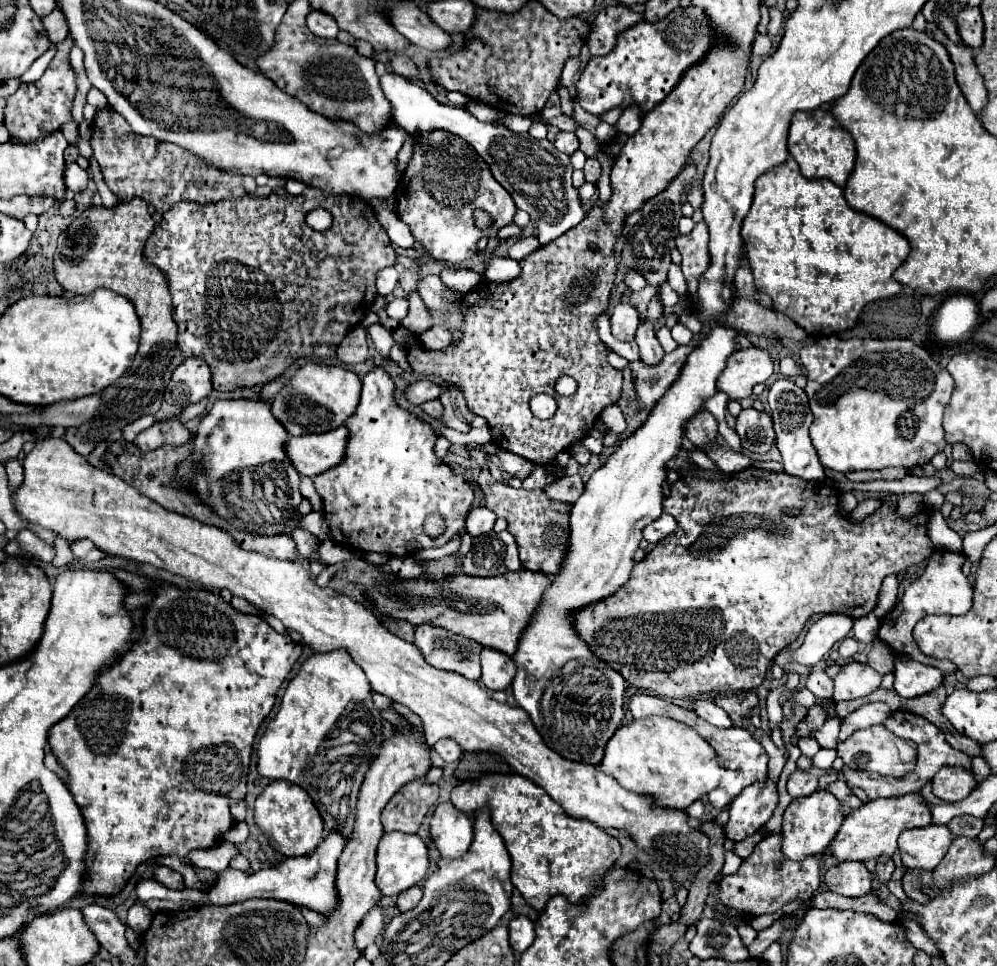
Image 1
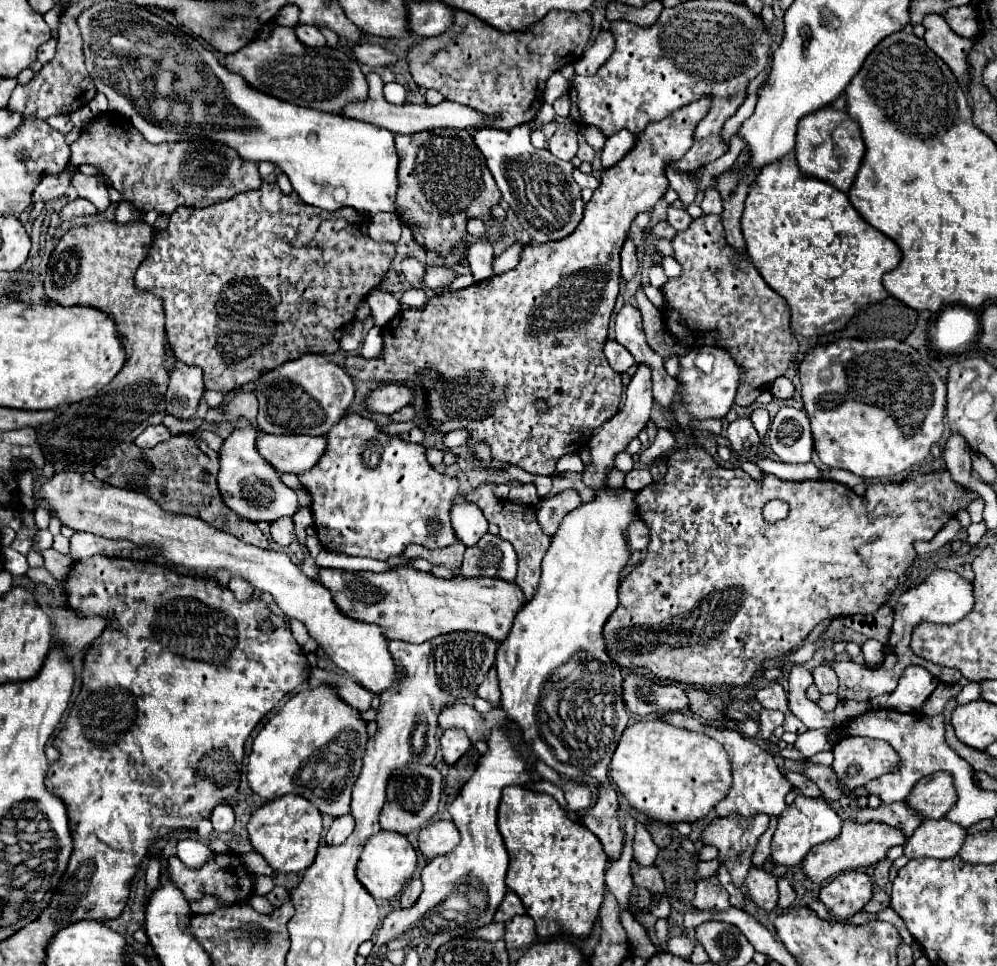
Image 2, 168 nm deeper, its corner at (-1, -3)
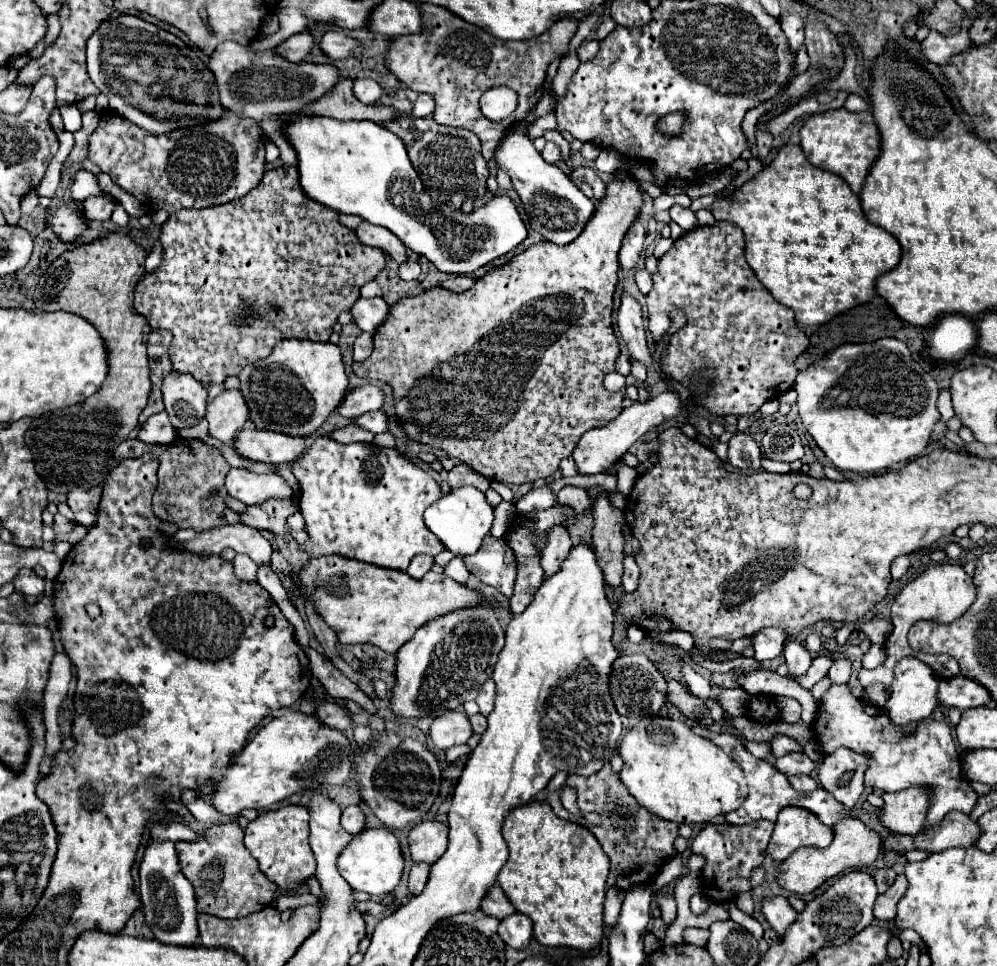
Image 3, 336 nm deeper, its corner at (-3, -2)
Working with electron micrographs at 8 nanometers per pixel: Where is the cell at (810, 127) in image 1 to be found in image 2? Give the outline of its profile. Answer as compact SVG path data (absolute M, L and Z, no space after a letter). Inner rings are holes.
M824 107L798 121L796 157L798 157L798 167L804 175L818 177L846 193L854 181L862 155L864 155L864 141L860 135L860 127L856 125L856 121L848 117L846 111Z

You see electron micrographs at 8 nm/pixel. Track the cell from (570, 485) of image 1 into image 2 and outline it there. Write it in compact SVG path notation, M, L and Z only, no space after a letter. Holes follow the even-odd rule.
M566 489L566 491L560 491L556 495L540 499L540 503L536 507L536 517L538 517L538 523L540 523L542 531L548 533L548 535L554 535L560 521L572 509L576 509L576 505L580 505L580 503L582 503L580 495L574 489Z

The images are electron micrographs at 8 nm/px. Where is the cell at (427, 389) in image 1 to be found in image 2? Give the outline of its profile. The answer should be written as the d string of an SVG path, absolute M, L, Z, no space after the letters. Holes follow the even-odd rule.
M390 383L390 385L382 387L382 389L372 391L366 403L368 403L368 409L372 409L372 411L392 415L392 413L400 411L402 407L410 405L412 399L414 399L414 389L410 389L406 385Z

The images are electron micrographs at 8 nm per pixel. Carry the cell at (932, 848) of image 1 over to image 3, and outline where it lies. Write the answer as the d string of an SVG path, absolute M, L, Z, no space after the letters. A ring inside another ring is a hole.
M948 812L940 826L926 830L926 834L916 834L916 848L942 852L948 848L972 846L980 838L980 826L964 812Z

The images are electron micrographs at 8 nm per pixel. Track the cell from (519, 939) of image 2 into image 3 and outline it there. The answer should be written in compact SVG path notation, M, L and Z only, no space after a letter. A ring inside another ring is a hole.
M512 914L500 922L498 936L514 950L522 950L532 940L532 920L526 914Z

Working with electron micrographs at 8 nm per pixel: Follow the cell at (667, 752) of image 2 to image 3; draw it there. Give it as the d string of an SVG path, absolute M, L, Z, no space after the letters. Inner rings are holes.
M650 718L624 734L620 744L624 768L620 780L648 812L676 824L702 824L714 816L738 810L746 800L746 778L742 768L722 748L694 734L684 722Z

